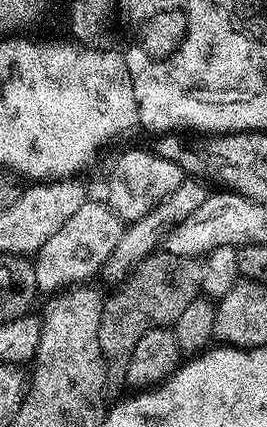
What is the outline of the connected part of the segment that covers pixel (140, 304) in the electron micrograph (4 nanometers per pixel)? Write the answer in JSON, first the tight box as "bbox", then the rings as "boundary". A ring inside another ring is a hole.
{"bbox":[98,251,203,392],"boundary":[[[167,251],[151,253],[132,276],[115,290],[116,293],[104,302],[102,319],[98,323],[98,343],[108,366],[107,392],[125,392],[126,367],[138,339],[151,329],[163,329],[176,324],[178,315],[189,303],[201,296],[203,264],[197,258],[174,255]]]}

